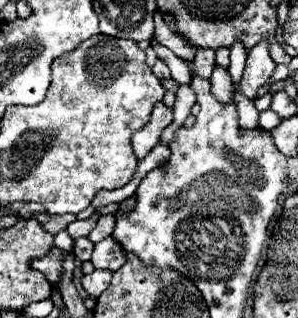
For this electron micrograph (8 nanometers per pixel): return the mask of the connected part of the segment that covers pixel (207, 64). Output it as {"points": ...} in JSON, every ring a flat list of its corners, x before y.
{"points":[[189,43,189,47,195,51,195,59,193,59,195,73,199,73,199,75,209,79,213,67,215,67,215,51,207,49,207,47,195,47,191,43]]}

